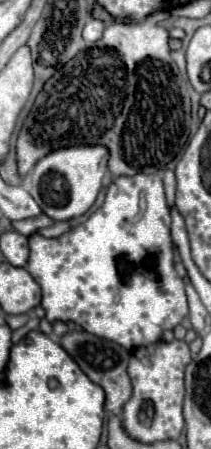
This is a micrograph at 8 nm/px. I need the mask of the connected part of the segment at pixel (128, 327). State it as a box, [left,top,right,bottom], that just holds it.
[27,173,193,349]

